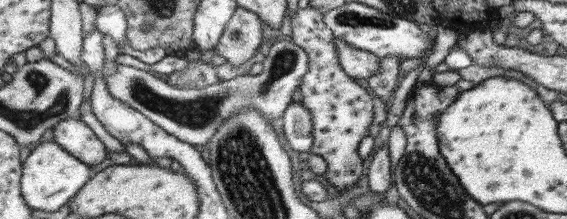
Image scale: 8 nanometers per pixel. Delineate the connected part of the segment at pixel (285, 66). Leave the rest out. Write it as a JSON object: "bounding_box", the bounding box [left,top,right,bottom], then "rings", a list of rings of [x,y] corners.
{"bounding_box":[105,36,309,149],"rings":[[[279,36],[274,39],[259,70],[253,71],[250,76],[240,75],[218,81],[206,88],[178,88],[151,71],[126,65],[119,65],[116,72],[105,76],[105,81],[114,98],[139,110],[182,142],[203,149],[208,148],[225,120],[235,116],[245,106],[257,108],[269,122],[283,116],[294,100],[296,88],[301,86],[303,76],[308,72],[309,62],[307,50],[298,46],[293,37]]]}

